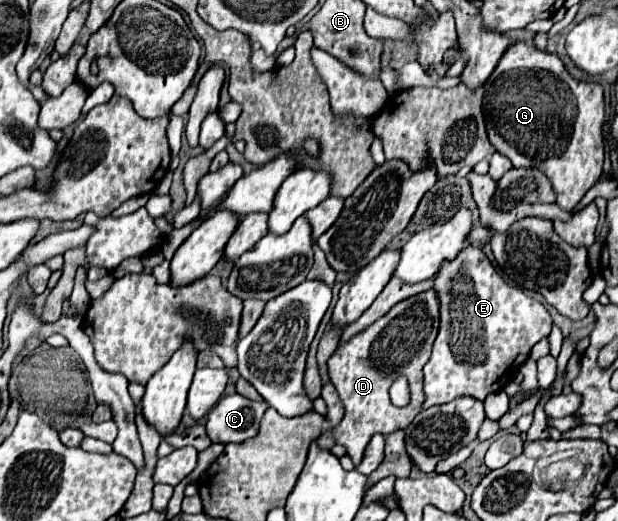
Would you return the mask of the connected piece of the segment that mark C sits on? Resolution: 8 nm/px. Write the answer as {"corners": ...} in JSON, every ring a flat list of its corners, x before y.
{"corners":[[241,394,225,396,207,414,207,434,213,442,245,442,257,434,267,404,253,402]]}

